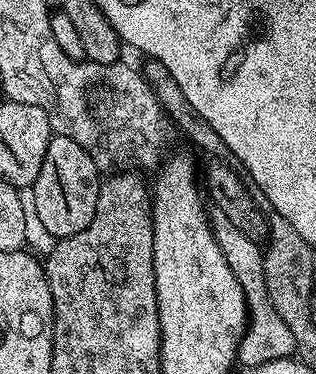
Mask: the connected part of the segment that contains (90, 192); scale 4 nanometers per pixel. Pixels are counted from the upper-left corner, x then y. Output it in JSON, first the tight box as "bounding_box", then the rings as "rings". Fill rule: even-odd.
{"bounding_box":[32,136,100,239],"rings":[[[51,136],[48,151],[44,151],[44,163],[40,163],[40,175],[36,175],[32,188],[36,215],[40,215],[40,223],[44,223],[56,239],[76,235],[92,223],[100,184],[98,173],[100,166],[88,151],[84,151],[84,147],[80,147],[80,143],[76,143],[76,139]]]}

